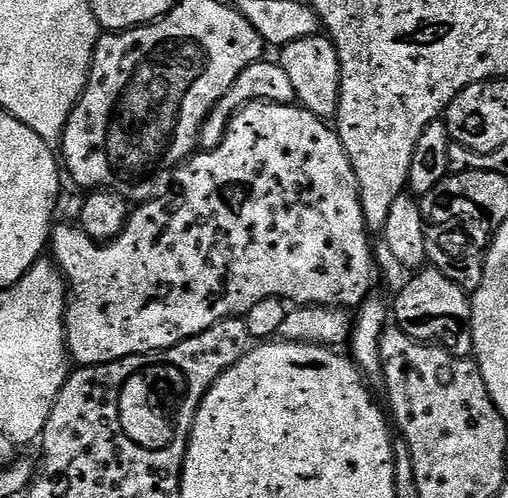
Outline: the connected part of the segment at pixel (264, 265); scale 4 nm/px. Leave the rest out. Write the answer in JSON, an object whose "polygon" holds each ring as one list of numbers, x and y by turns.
{"polygon":[[253,102,239,109,236,117,227,121,224,137,217,148,200,150,175,169,176,185,169,196,149,198,131,209,126,226,115,238,104,243,92,240,83,228,57,223,50,237,50,256,66,281,66,307,64,310,64,339,68,341,69,357,77,365,91,366,121,360,127,356,144,356,148,352,162,352,191,336,210,330,218,322,231,316,243,317,258,299,256,276,300,276,308,304,331,304,333,308,359,309,369,299,372,283,376,280,376,260,372,257,372,244,368,223,362,212,360,183,350,166,350,158,342,146,335,127,328,128,321,117,291,104]]}

